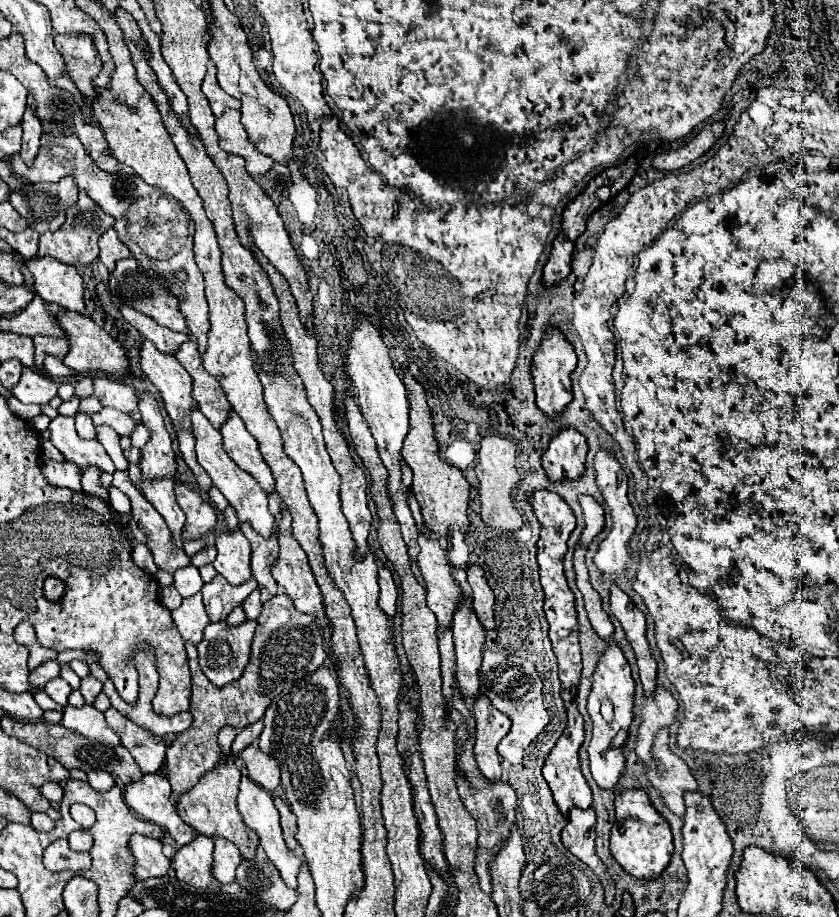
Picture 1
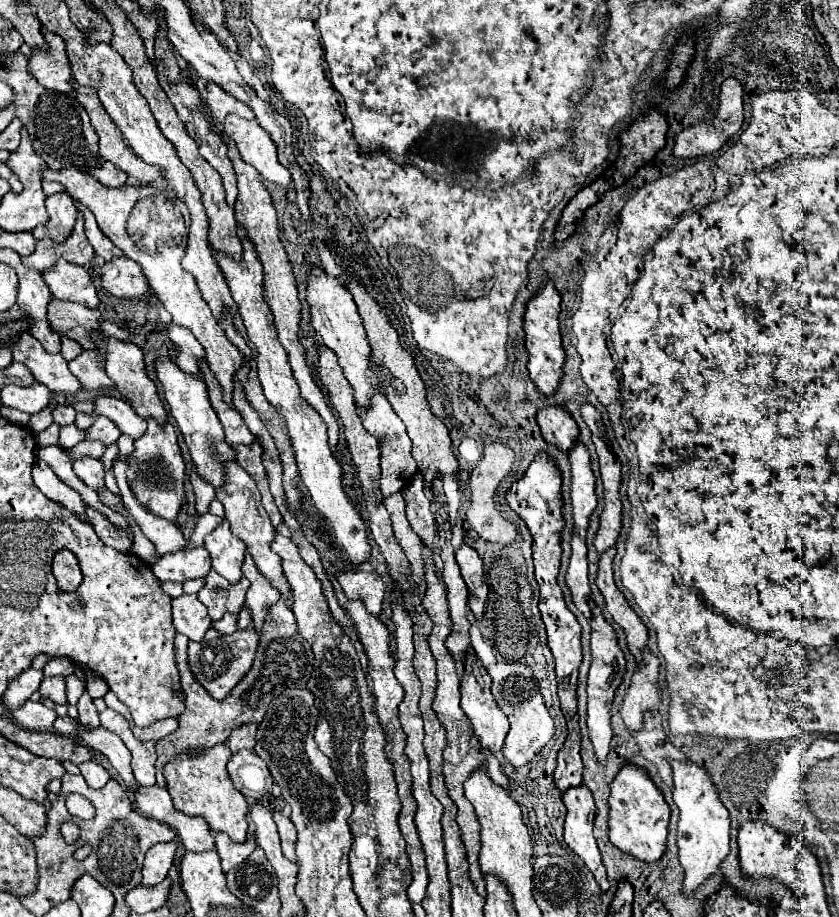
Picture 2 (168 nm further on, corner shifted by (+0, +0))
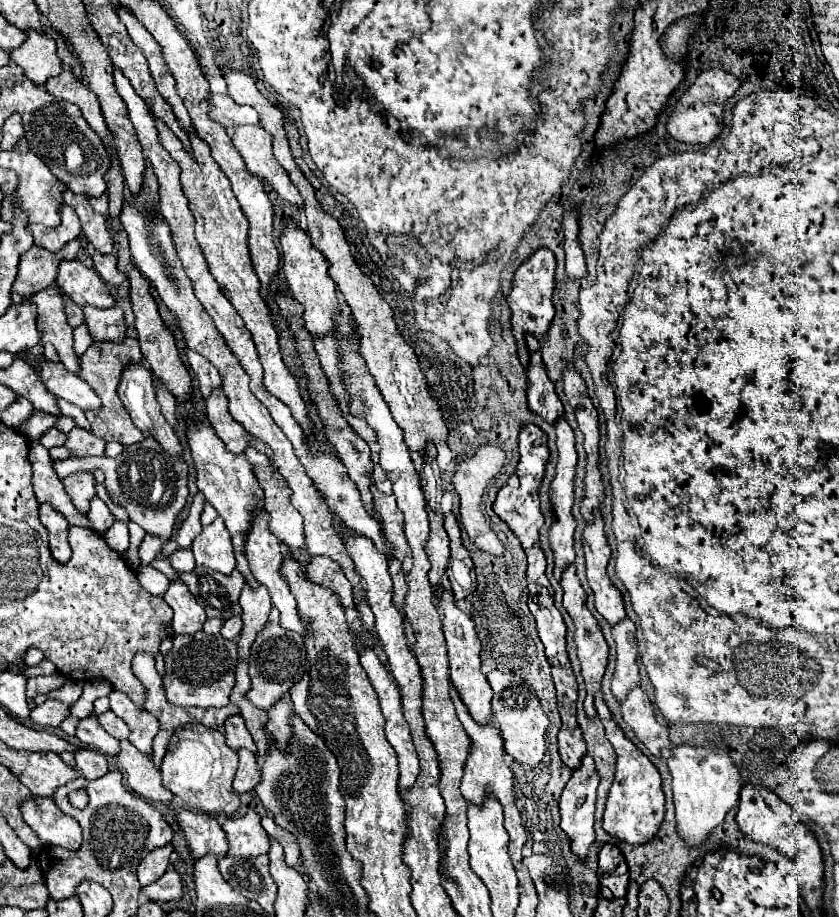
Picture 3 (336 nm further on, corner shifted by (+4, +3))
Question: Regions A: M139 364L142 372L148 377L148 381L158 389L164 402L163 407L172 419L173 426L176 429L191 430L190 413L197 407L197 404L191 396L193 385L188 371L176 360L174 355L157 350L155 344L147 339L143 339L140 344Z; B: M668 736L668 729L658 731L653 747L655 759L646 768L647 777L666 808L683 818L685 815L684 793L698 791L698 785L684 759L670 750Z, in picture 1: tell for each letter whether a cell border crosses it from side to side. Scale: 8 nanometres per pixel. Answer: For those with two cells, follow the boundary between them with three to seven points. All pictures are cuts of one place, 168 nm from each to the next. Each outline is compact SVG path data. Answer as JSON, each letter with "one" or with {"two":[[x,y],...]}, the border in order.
{"A":"one","B":"one"}

